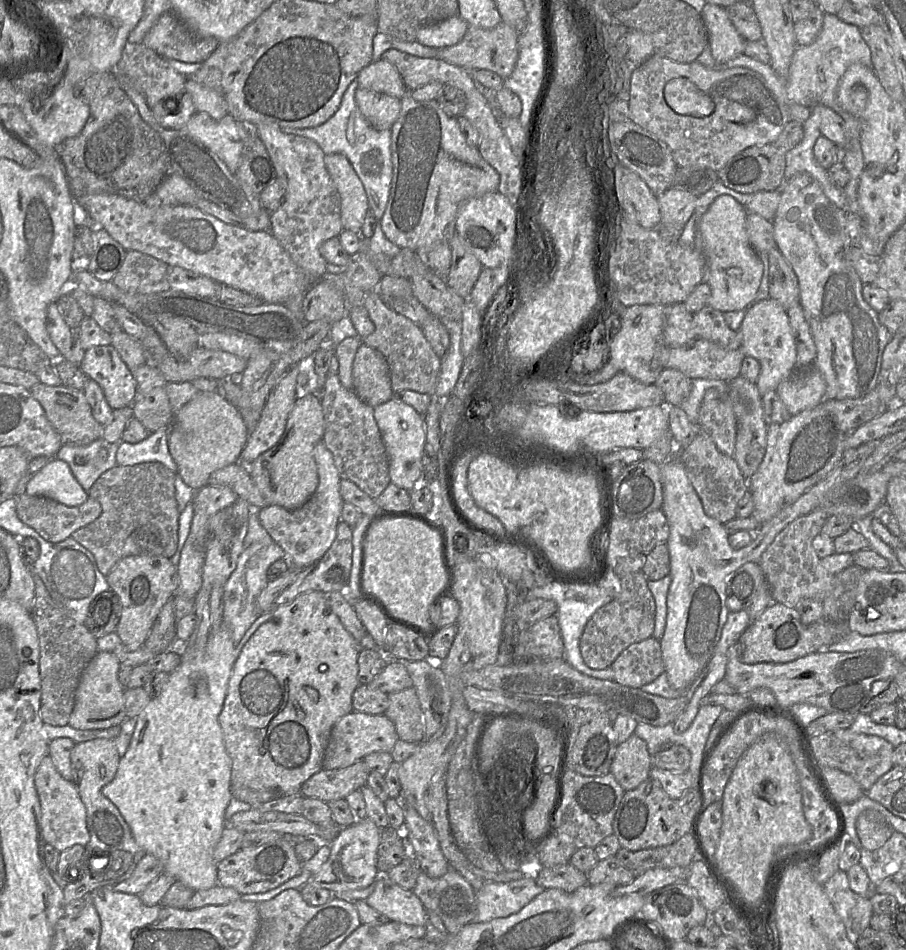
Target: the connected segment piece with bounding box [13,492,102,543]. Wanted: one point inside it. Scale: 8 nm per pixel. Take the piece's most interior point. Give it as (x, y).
(55, 522)

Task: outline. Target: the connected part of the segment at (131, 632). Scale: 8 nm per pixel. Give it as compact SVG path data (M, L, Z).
M154 555L128 556L119 560L106 576L107 582L120 597L122 612L116 633L122 645L136 650L144 645L152 626L167 600L179 585L178 566L170 558Z

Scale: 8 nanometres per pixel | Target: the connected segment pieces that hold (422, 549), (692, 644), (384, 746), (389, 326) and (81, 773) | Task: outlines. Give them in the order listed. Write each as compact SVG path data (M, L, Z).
M377 513L367 526L362 591L382 600L393 615L430 631L433 599L449 581L440 555L441 540L442 526L437 521Z
M880 439L871 440L855 448L845 451L837 466L820 482L806 490L796 501L783 507L773 518L759 526L754 539L745 547L734 549L728 541L729 533L724 524L708 516L703 509L701 500L693 488L681 459L673 458L659 464L662 478L662 507L668 526L667 539L670 555L671 584L667 597L667 620L664 634L660 639L664 672L669 685L675 690L685 690L697 675L705 668L714 654L715 647L720 640L722 629L727 621L729 609L727 607L726 586L730 573L743 564L753 561L759 564L762 553L772 543L777 534L790 522L801 515L810 513L819 507L824 495L833 486L855 477L866 460L876 450Z
M352 711L340 718L332 728L324 753L323 769L346 768L374 752L389 752L398 740L394 723L384 714L372 715Z
M375 290L364 298L363 306L368 311L374 331L364 338L362 343L377 349L385 357L393 392L412 390L421 394L433 394L438 381L441 359L434 352L421 328L390 309Z
M97 738L78 742L71 751L72 782L86 807L90 840L82 857L82 876L63 888L63 905L83 897L101 886L115 885L128 879L146 851L136 842L117 806L102 792L118 770L120 755L114 740Z

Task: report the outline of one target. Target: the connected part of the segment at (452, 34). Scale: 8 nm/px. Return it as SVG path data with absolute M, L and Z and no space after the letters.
M459 15L421 27L416 41L424 46L440 49L456 45L469 29L468 23Z

